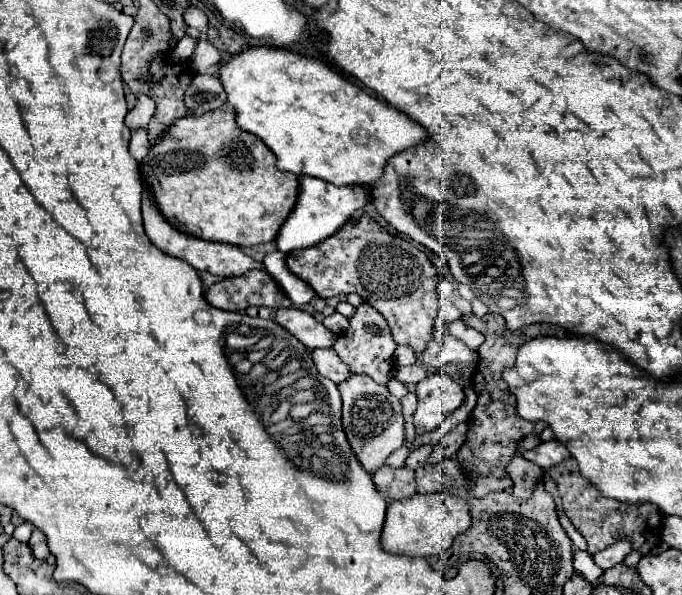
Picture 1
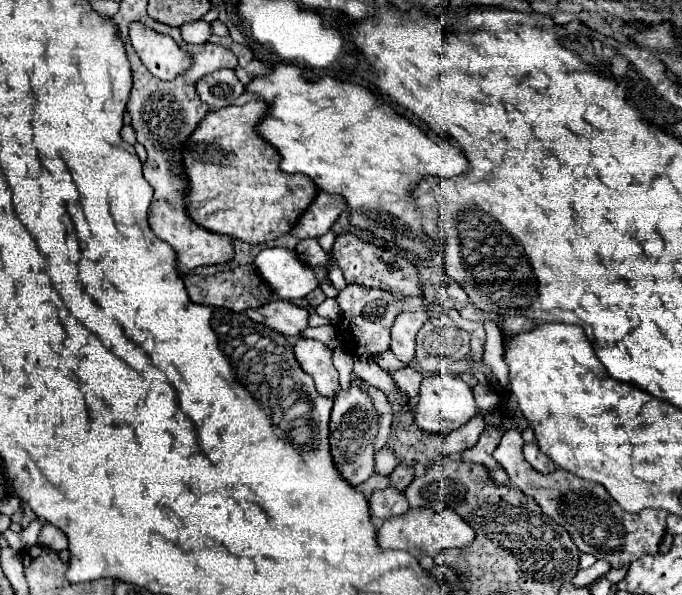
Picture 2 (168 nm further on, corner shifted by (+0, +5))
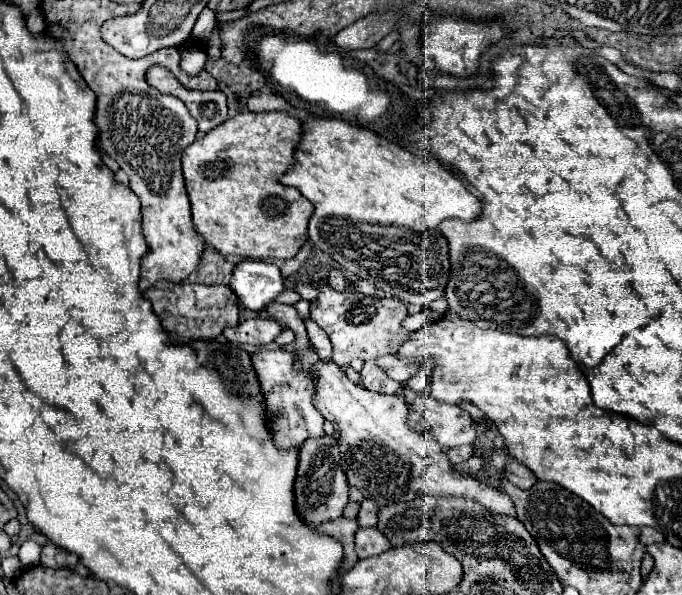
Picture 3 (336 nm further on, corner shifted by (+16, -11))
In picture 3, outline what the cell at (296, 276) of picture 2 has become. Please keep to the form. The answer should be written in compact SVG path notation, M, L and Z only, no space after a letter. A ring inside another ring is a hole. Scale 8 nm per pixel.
M260 260L240 262L232 272L230 288L248 310L256 312L264 310L286 290L280 268Z

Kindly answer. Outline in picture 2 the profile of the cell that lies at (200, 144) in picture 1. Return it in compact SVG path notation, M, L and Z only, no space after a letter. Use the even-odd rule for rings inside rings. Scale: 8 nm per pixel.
M264 100L210 112L188 138L184 150L184 166L190 180L186 204L192 220L212 232L248 244L270 242L288 234L318 194L316 184L308 176L280 170L280 154L256 132L258 122L266 114L268 104Z

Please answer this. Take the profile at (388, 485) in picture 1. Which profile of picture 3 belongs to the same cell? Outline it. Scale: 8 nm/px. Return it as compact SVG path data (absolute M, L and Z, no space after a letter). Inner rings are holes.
M376 526L374 528L358 528L354 542L356 542L358 558L376 556L378 552L386 552L392 546L390 540L386 540L384 534Z

